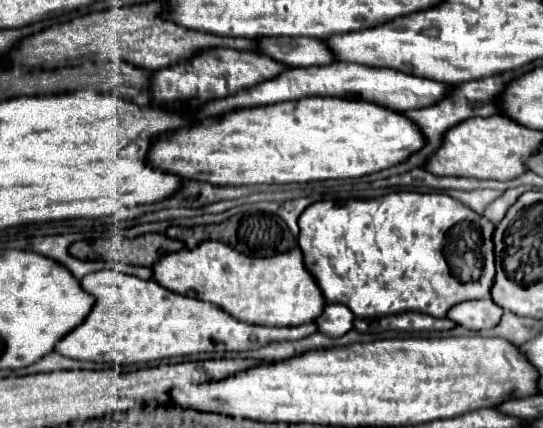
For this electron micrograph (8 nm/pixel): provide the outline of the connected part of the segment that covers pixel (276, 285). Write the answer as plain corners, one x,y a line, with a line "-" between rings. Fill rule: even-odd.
206,240
192,250
184,248
160,258
154,266
154,280
178,294
220,304
228,314
244,322
266,322
266,326
314,322
326,306
322,290
308,272
298,246
278,256
250,258
224,242

